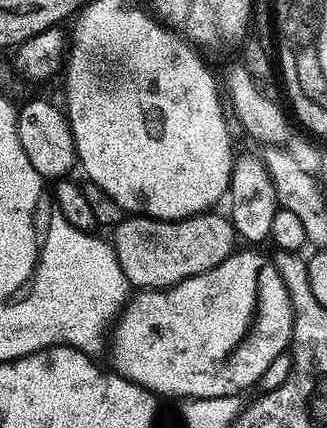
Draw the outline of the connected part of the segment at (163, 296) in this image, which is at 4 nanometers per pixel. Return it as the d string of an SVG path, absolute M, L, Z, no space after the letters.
M233 251L225 261L218 263L218 267L214 267L202 275L194 275L190 279L172 285L168 289L146 289L133 292L124 307L119 310L118 316L110 329L110 343L112 339L111 368L128 381L142 386L143 389L149 389L151 393L157 394L161 398L234 397L243 394L243 389L248 389L251 385L253 388L259 382L262 371L266 371L266 366L274 359L278 359L278 355L282 355L289 348L292 339L292 304L272 261L269 258L267 261L260 253L240 252Z

